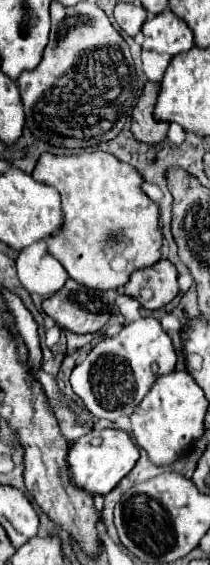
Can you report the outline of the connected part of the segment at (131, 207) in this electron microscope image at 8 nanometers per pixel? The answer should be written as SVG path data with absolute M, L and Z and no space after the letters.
M102 151L68 155L68 157L44 153L38 159L38 165L32 177L40 183L52 185L62 195L64 225L56 235L52 235L46 241L46 245L74 281L94 289L118 289L126 285L126 281L136 269L150 267L162 259L162 253L160 253L162 233L158 225L158 217L160 217L158 205L154 205L154 201L142 191L144 179L128 163L122 163L114 155L102 153Z

